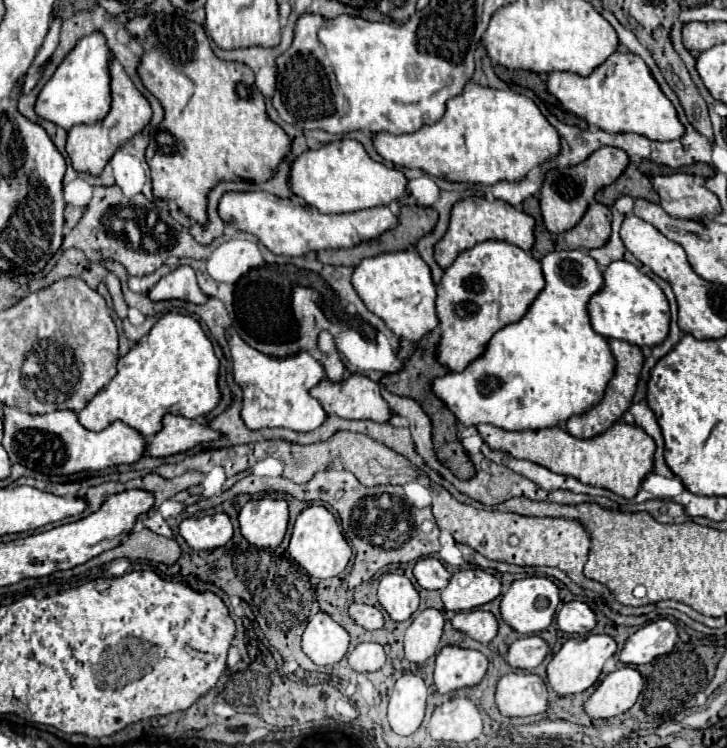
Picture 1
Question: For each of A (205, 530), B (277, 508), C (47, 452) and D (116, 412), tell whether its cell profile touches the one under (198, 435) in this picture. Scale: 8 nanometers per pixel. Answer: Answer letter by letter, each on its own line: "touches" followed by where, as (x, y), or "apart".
A: apart
B: apart
C: touches (145, 445)
D: touches (174, 414)

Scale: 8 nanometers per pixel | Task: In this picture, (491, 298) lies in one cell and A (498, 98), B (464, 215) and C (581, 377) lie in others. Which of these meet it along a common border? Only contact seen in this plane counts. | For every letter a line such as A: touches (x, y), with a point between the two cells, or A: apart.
A: apart
B: touches (484, 241)
C: touches (507, 324)

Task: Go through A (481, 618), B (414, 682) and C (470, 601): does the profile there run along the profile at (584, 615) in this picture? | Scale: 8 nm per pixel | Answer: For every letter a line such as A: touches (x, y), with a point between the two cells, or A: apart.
A: apart
B: apart
C: apart

